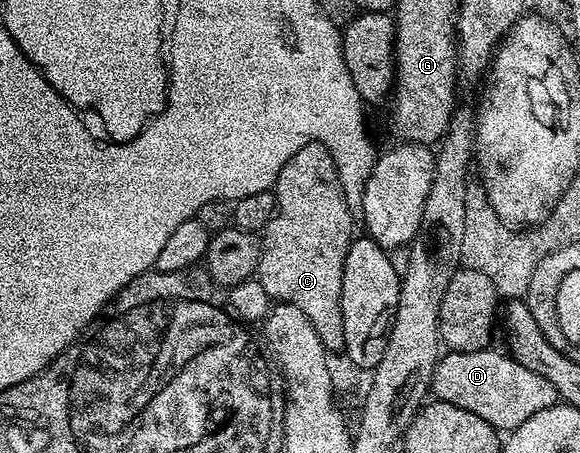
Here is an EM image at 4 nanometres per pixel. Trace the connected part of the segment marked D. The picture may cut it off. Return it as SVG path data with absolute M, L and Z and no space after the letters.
M495 349L446 353L433 370L431 394L438 402L455 404L463 412L475 412L479 420L487 420L498 432L511 432L523 420L531 420L535 412L558 405L559 397L550 381L523 368L508 353L500 354Z

